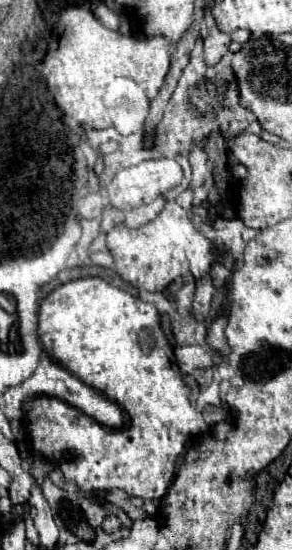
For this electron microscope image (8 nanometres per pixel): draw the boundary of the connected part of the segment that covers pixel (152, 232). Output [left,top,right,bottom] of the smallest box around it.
[107,202,219,292]

